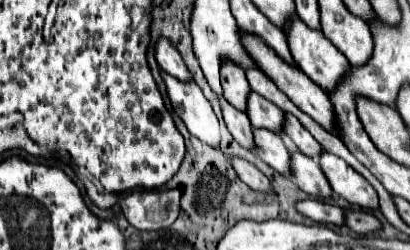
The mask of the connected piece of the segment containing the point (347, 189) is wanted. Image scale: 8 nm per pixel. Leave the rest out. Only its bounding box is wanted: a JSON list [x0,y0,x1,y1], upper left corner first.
[319,151,377,209]

